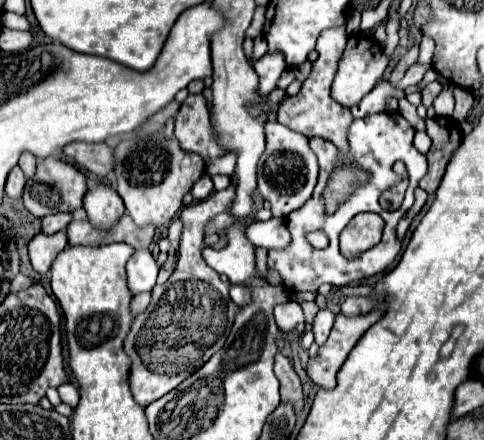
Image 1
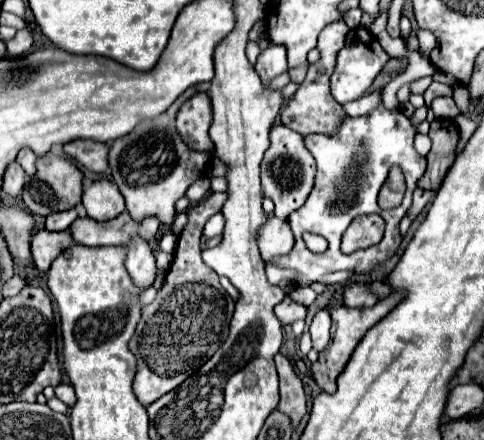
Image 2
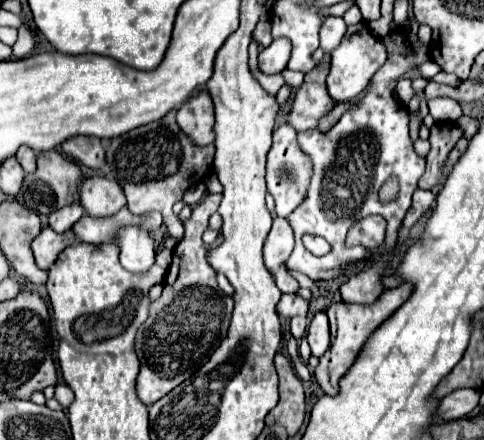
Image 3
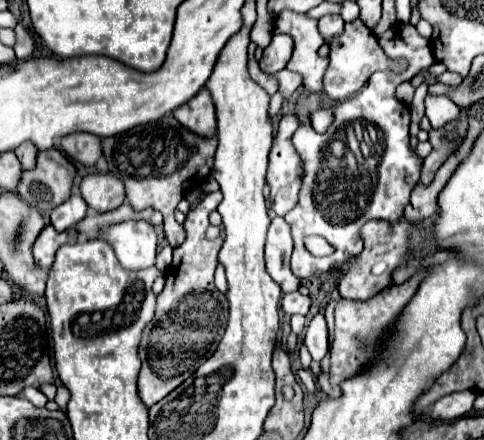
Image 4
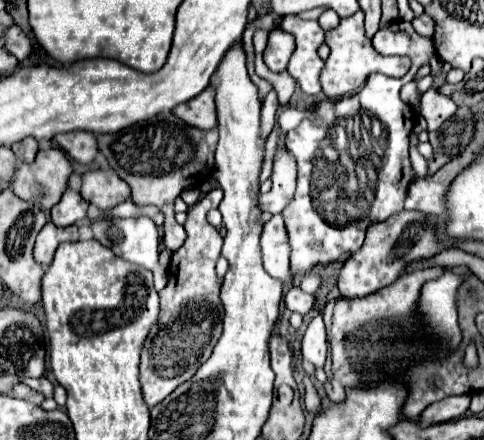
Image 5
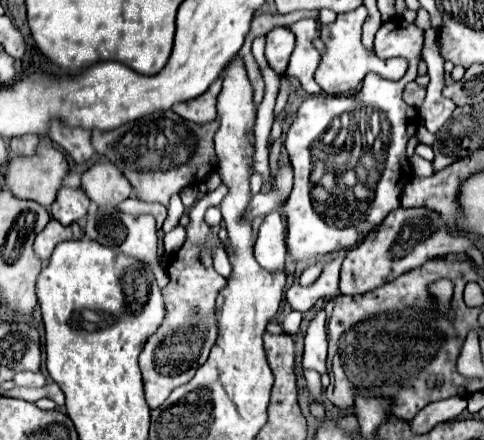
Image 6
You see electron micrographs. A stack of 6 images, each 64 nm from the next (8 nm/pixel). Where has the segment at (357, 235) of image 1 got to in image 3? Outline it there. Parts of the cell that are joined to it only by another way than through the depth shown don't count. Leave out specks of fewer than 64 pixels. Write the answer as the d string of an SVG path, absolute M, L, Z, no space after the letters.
M368 216L364 220L360 220L360 224L352 226L348 236L346 236L346 244L356 246L362 244L364 248L380 248L384 244L384 232L386 232L386 224L382 216Z

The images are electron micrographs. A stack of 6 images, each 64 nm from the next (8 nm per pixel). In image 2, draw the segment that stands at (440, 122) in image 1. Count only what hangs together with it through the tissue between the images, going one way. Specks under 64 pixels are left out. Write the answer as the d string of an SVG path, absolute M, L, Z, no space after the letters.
M438 118L430 124L428 136L432 140L432 150L426 156L428 170L418 180L418 186L422 190L438 190L442 184L442 178L446 176L448 168L454 162L460 136L454 120L444 120L444 118Z

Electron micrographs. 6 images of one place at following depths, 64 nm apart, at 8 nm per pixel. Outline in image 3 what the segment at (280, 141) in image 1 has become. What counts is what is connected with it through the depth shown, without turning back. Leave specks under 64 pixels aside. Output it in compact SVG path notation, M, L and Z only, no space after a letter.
M282 124L278 130L274 130L274 144L266 156L266 184L268 192L274 194L276 214L280 218L286 218L288 214L294 212L296 206L302 204L308 192L310 176L312 176L312 160L308 160L308 154L304 154L298 148L296 130L290 128L288 124Z

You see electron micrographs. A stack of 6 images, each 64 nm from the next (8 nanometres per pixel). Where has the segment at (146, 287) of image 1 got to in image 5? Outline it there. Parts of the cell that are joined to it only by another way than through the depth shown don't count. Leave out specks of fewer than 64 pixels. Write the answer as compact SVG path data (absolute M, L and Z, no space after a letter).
M108 218L94 222L90 228L94 238L112 248L118 258L142 268L158 264L158 230L150 218Z

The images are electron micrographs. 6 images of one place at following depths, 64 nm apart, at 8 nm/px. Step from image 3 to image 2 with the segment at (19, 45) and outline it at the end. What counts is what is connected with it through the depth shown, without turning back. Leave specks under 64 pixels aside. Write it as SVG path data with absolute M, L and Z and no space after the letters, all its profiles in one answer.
M18 30L16 36L6 40L4 44L6 44L6 50L10 56L24 56L32 48L32 34L30 34L30 30Z

